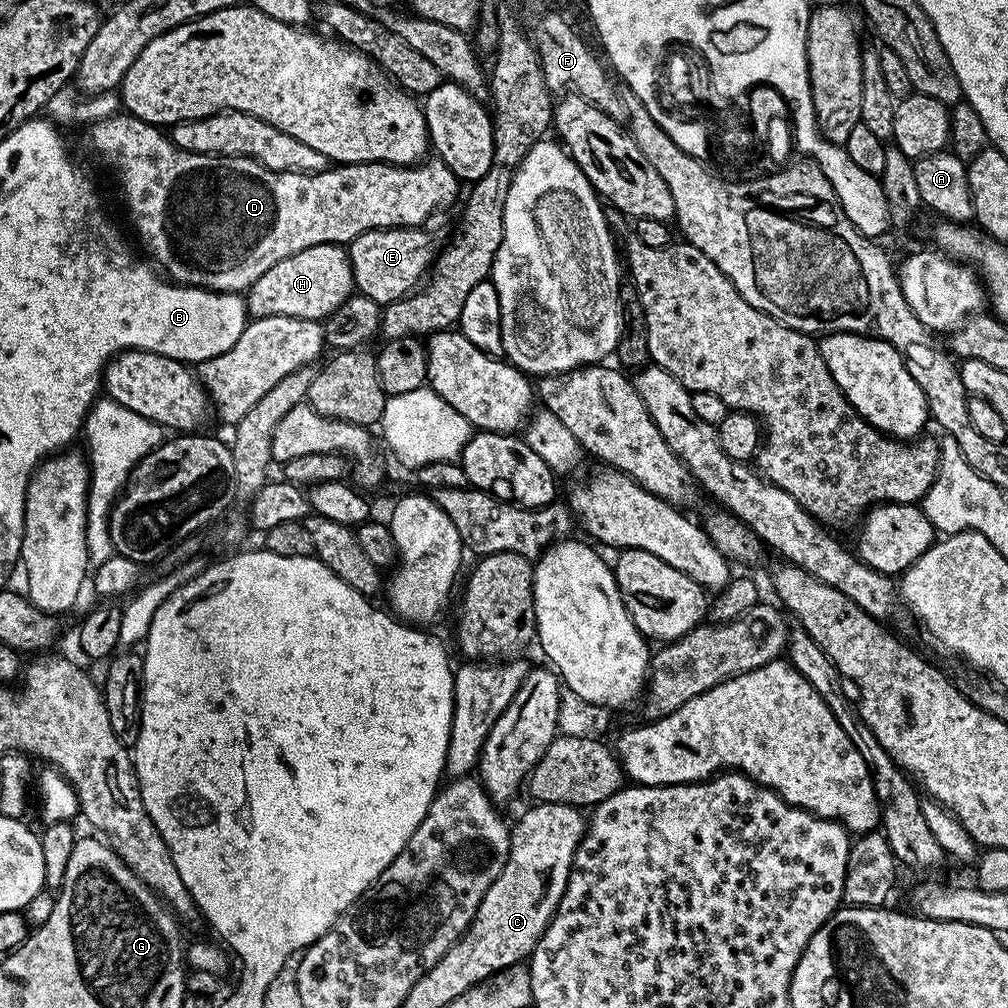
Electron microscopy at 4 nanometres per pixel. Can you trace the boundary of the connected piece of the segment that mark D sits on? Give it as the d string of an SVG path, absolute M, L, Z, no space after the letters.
M117 114L115 116L108 116L105 120L97 120L95 123L91 125L92 133L89 134L88 140L92 143L92 148L96 151L96 156L101 160L102 163L105 164L106 167L109 168L110 171L116 175L116 180L120 183L120 192L124 195L124 204L128 207L128 220L132 223L132 228L134 231L140 235L140 244L145 248L148 253L146 253L147 259L151 261L153 265L169 281L178 283L178 284L186 284L190 288L208 288L212 292L234 292L237 294L243 293L248 287L251 286L254 282L258 282L258 278L262 278L262 274L266 274L266 270L270 270L270 266L274 266L274 262L282 262L282 258L290 258L294 254L298 254L298 250L306 250L310 246L322 246L323 244L338 244L341 246L347 246L352 243L354 238L358 238L364 232L369 232L371 228L419 228L421 226L427 225L427 220L431 218L432 215L435 214L439 208L448 208L452 203L456 200L456 195L459 194L460 188L462 192L462 184L461 181L456 179L454 173L450 170L450 166L446 166L439 160L438 158L428 158L419 164L410 164L407 166L401 166L398 164L341 164L339 166L329 166L324 169L322 172L275 172L274 170L270 170L266 166L262 166L256 160L251 160L250 158L246 158L245 156L207 156L206 154L194 154L193 152L187 152L186 150L182 150L181 148L176 147L175 144L172 143L171 139L167 135L164 136L159 127L154 124L147 124L146 121L138 119L136 116L129 116L127 114Z

